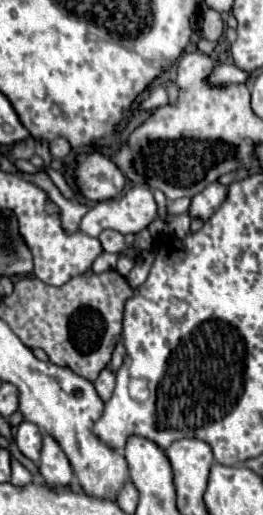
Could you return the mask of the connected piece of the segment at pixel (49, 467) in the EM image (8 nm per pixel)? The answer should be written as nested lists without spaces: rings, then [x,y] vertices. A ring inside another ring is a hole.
[[[44,436],[44,446],[38,462],[40,474],[44,478],[44,484],[52,486],[54,490],[66,490],[72,480],[72,466],[58,446],[58,442],[50,436]]]

